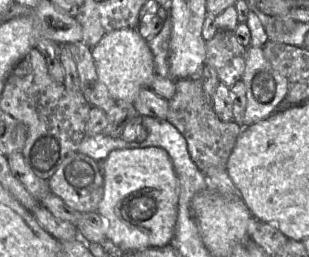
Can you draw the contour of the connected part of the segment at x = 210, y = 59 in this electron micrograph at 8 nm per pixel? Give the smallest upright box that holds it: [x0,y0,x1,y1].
[205,31,247,88]

